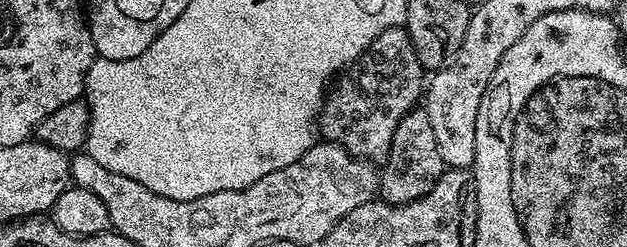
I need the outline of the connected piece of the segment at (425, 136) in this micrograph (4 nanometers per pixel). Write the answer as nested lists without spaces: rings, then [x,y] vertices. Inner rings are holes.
[[[415,106],[411,112],[400,118],[396,134],[392,134],[392,146],[380,168],[380,196],[388,204],[407,204],[424,198],[441,178],[444,165],[440,150],[436,150],[436,134],[432,122],[428,122],[425,107]]]

